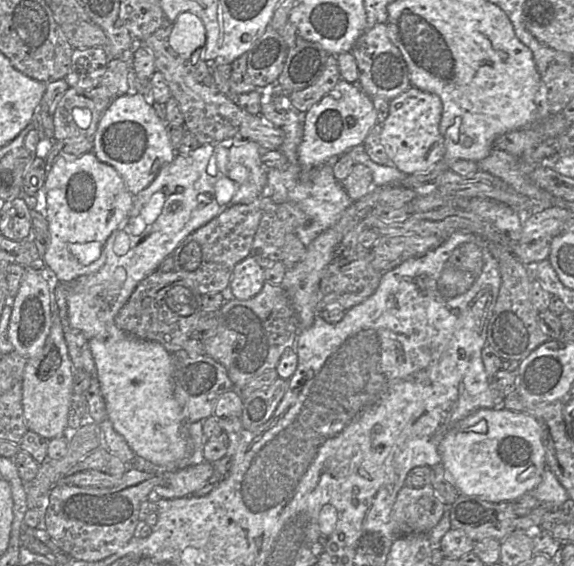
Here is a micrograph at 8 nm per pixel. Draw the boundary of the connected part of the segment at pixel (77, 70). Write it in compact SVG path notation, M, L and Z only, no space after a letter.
M103 47L74 49L71 66L65 77L71 88L88 90L100 85L109 56Z

